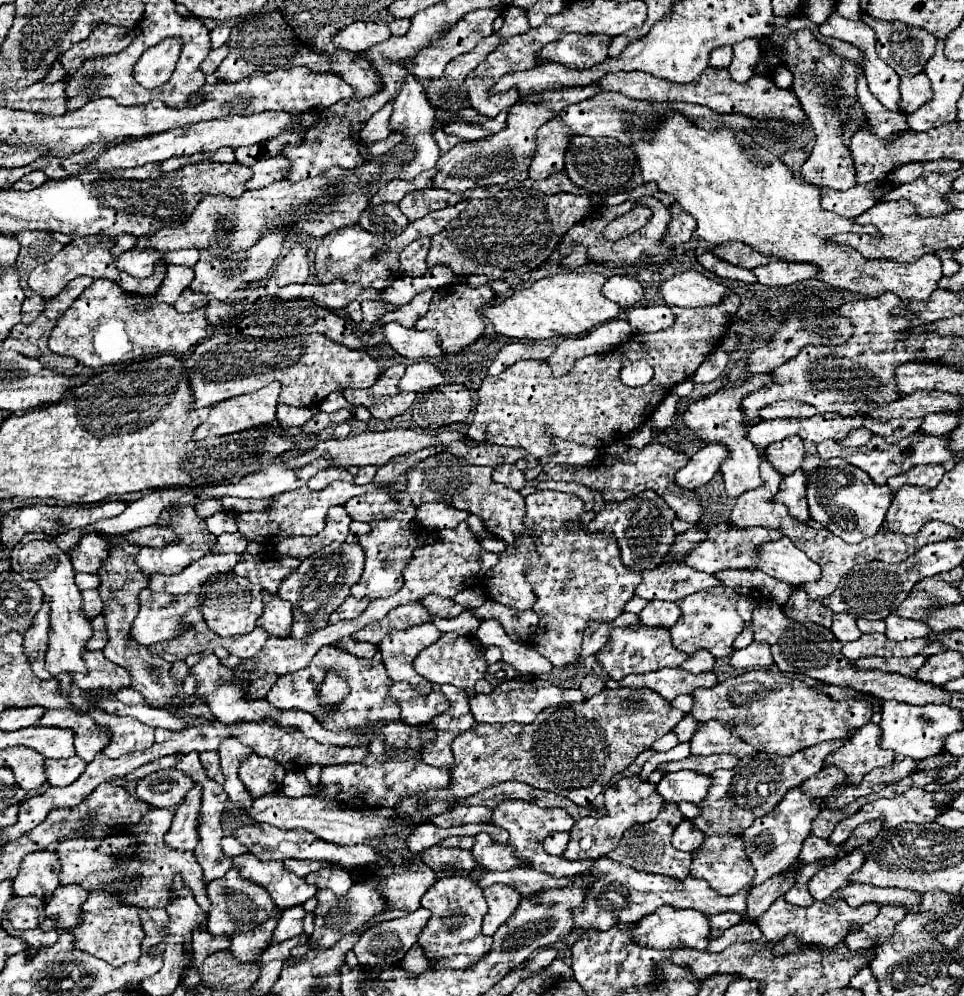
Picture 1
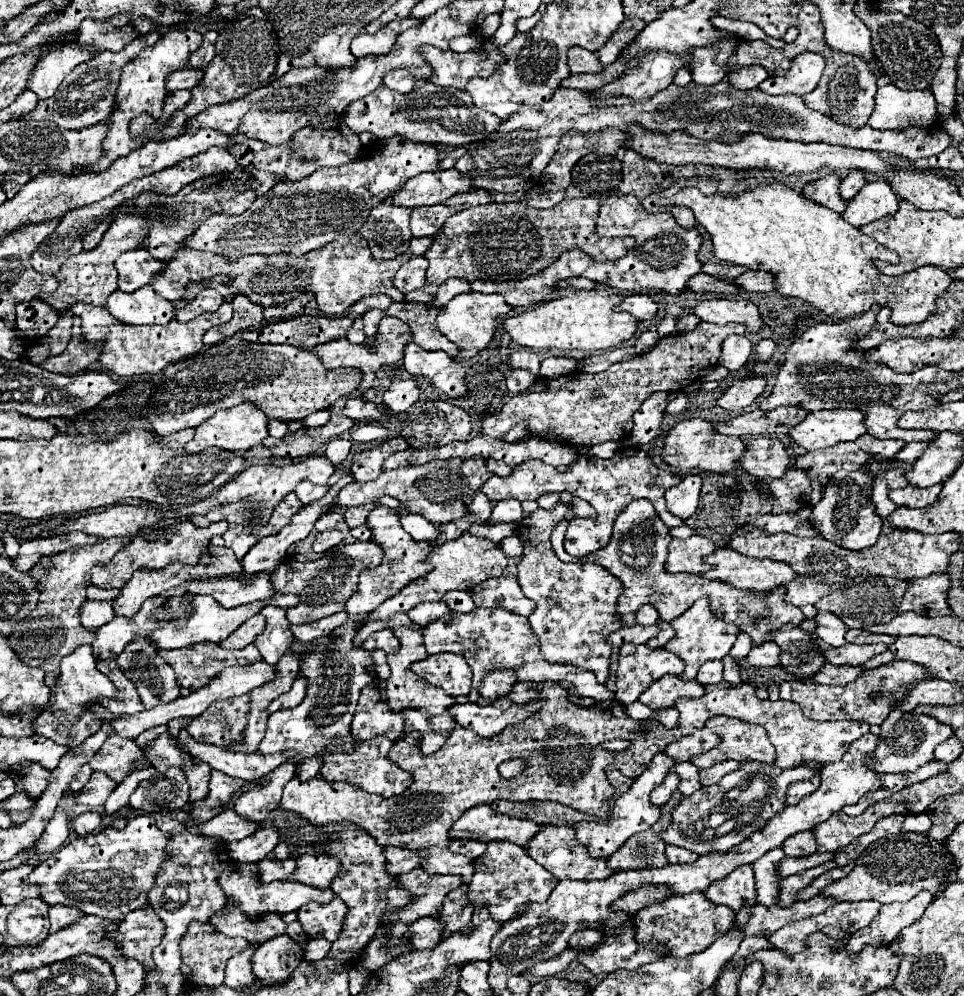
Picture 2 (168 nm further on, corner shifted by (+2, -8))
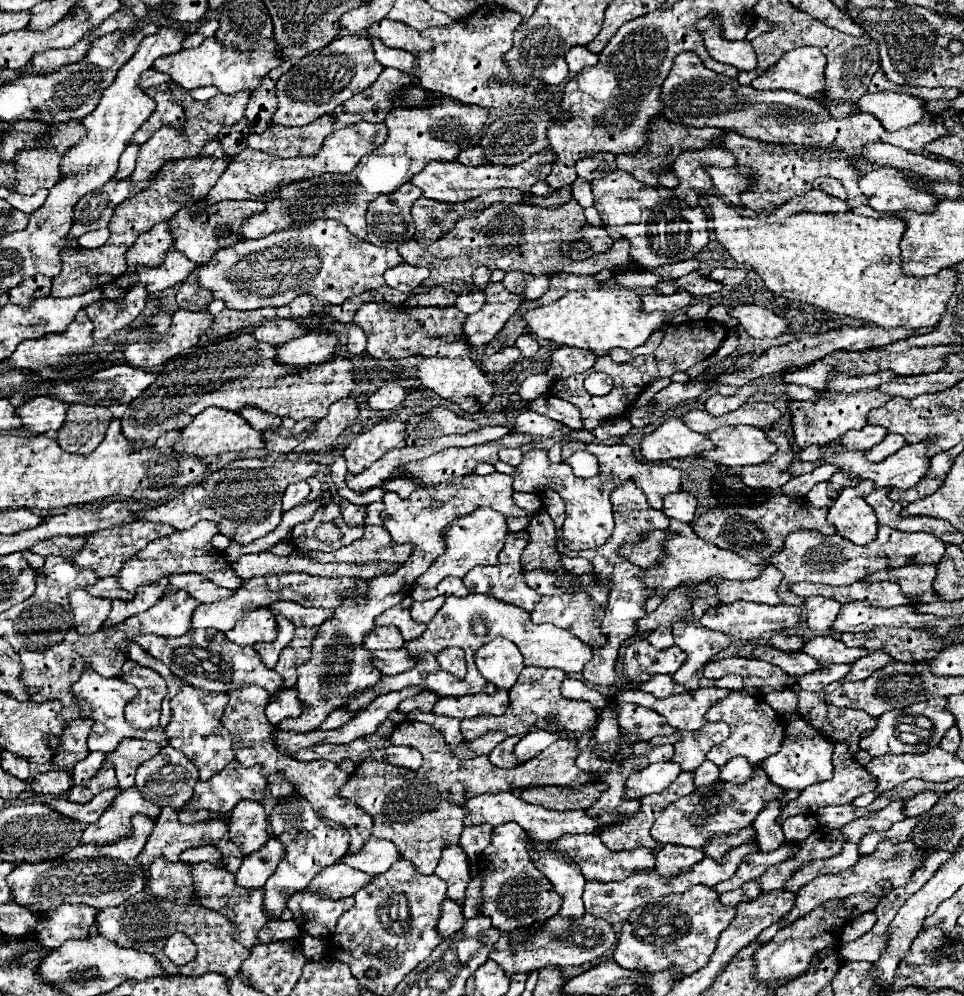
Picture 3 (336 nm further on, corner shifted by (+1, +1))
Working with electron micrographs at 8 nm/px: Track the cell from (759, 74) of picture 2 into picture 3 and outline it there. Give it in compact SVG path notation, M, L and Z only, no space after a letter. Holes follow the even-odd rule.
M713 18L699 20L699 30L703 32L705 46L709 54L723 62L735 66L739 72L753 72L757 68L757 56L753 52L751 42L725 42L721 40L721 26Z

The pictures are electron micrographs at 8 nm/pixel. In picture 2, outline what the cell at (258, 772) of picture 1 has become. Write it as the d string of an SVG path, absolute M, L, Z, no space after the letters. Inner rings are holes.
M292 763L280 765L278 769L274 769L274 773L266 775L266 777L270 777L268 785L254 787L254 789L242 793L234 803L234 811L246 821L264 823L268 819L268 815L274 809L278 809L282 789L294 775L296 775L296 765L292 765Z

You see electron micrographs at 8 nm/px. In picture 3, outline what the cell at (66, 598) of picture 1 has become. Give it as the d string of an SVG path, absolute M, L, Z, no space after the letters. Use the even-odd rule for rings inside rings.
M89 664L83 668L79 680L71 686L71 692L73 692L73 704L69 708L61 708L61 716L65 720L65 724L69 724L71 720L75 718L81 718L81 704L91 704L91 714L89 718L95 720L94 727L88 737L87 745L90 751L114 751L117 748L117 744L121 742L121 738L143 738L143 740L153 740L157 744L167 744L167 736L165 736L165 730L159 726L159 728L153 728L153 730L135 730L133 726L127 724L125 716L123 716L123 708L127 702L131 702L137 694L137 688L123 682L121 678L105 678L105 676L99 676Z

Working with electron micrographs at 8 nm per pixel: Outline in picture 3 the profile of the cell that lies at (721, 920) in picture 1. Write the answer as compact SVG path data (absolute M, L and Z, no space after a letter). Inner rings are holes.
M697 884L683 894L665 896L663 900L655 900L631 912L629 920L621 928L615 962L621 968L641 968L645 972L679 966L683 974L691 974L707 964L719 934L729 926L733 916L735 908L723 906L719 894L703 884Z

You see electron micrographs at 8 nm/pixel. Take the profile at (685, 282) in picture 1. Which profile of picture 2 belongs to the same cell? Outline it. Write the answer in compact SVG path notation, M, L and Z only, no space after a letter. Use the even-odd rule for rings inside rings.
M712 299L712 301L700 301L694 309L694 315L698 315L702 321L728 325L728 323L742 323L748 333L758 333L764 327L764 321L760 317L760 311L754 303L744 299Z

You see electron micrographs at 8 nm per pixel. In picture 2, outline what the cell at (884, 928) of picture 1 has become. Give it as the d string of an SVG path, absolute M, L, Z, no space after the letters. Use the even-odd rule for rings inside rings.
M920 891L914 899L906 903L882 905L876 915L876 921L872 921L872 925L868 925L866 929L854 933L846 943L846 949L850 953L860 953L866 945L890 945L904 927L912 925L924 915L924 909L932 903L932 899L934 895L930 891Z

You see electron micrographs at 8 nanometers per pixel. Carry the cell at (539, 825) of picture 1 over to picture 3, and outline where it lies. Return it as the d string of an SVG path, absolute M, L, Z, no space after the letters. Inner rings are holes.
M569 834L561 836L559 840L551 842L551 848L555 852L565 852L575 864L579 864L585 880L601 880L601 882L611 882L611 880L625 880L629 874L635 870L647 870L655 866L655 854L649 848L635 848L635 850L623 850L623 852L613 852L607 850L605 844L597 834Z

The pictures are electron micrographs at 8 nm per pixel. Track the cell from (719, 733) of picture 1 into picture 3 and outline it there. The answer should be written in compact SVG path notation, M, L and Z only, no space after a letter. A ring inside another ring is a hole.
M733 692L727 698L723 698L717 704L713 704L707 710L705 718L709 722L723 720L723 722L727 722L731 726L729 738L723 740L721 744L717 744L715 748L711 748L707 752L707 760L711 760L717 766L723 766L733 756L745 756L747 760L751 760L751 764L759 764L767 756L779 752L779 748L781 748L781 742L783 742L783 722L779 718L779 714L769 704L765 704L763 700L757 700L753 696L747 696L747 694L741 694L741 692Z

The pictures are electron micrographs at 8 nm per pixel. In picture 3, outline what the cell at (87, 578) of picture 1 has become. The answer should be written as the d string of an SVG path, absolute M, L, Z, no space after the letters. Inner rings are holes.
M101 578L95 586L87 588L87 592L89 592L91 596L101 596L101 598L111 598L111 600L115 600L115 598L119 598L119 600L131 600L131 598L133 598L129 592L125 592L125 590L117 584L115 578Z

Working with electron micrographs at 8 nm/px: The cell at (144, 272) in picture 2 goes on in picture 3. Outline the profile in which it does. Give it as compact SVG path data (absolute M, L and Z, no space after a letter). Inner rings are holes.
M171 250L159 268L135 268L133 276L137 284L143 284L147 288L147 292L161 292L177 282L183 282L193 268L195 262L187 260L181 252Z

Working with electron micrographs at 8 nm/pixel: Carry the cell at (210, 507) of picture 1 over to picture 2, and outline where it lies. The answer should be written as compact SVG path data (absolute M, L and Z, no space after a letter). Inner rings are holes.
M216 523L204 529L194 529L194 525L182 525L182 529L178 533L174 533L174 537L160 537L158 541L130 541L130 545L126 545L116 557L114 561L110 561L110 565L94 569L92 573L92 581L96 587L104 587L104 589L122 589L130 579L134 571L140 569L164 569L170 563L182 563L182 565L198 565L200 561L200 553L210 545L210 539L214 535L224 535L224 531L228 529L228 523Z

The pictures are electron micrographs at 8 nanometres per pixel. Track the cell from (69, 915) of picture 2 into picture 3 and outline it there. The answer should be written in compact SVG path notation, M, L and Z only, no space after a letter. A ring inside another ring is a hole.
M61 904L39 916L41 928L35 928L35 934L47 948L59 948L69 938L87 936L95 914L87 904Z

